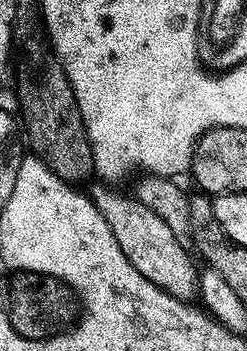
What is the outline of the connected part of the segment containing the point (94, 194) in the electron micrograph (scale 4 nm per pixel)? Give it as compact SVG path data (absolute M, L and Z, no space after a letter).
M94 185L88 189L90 200L100 215L104 215L104 223L112 227L112 235L116 235L116 243L120 243L120 251L124 251L128 263L132 263L132 267L136 267L144 279L156 283L156 287L164 292L171 293L174 297L189 298L189 293L193 294L199 284L200 271L194 267L195 258L186 254L183 242L172 231L172 227L168 227L168 223L156 215L156 211L140 203L129 192L126 193L109 189L106 185Z

